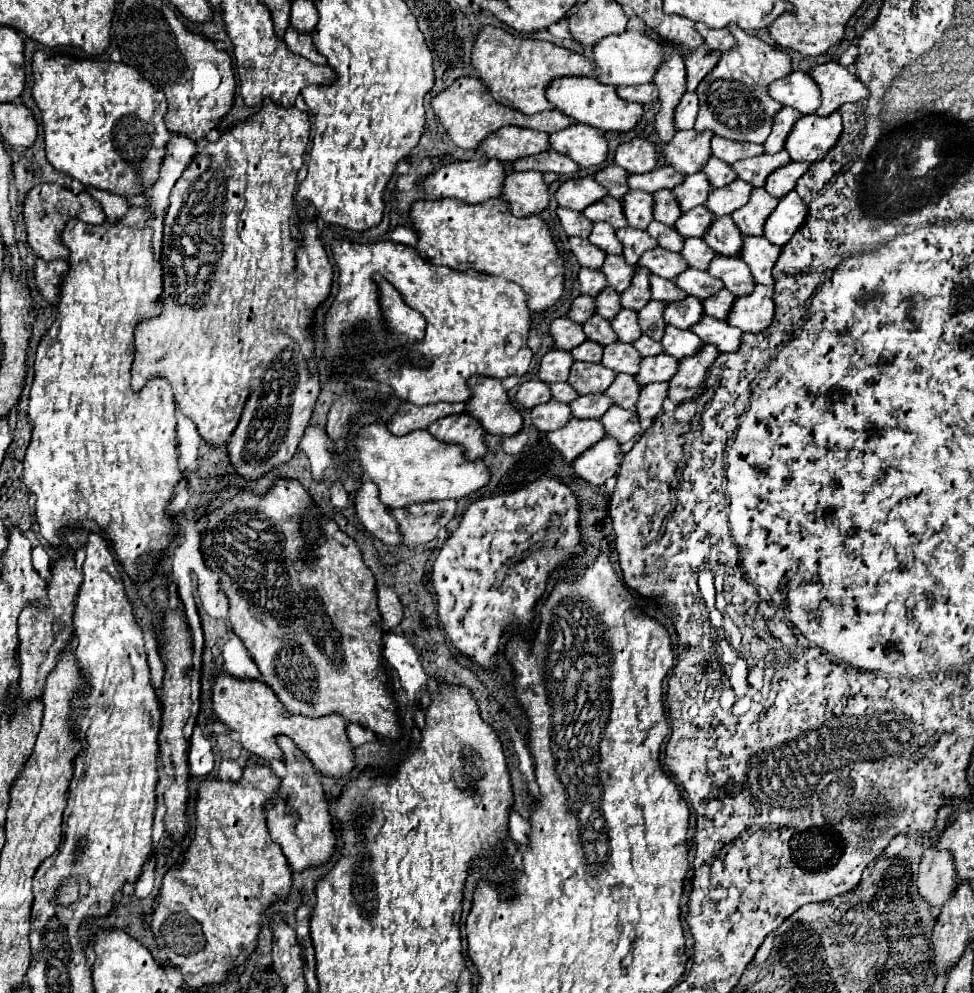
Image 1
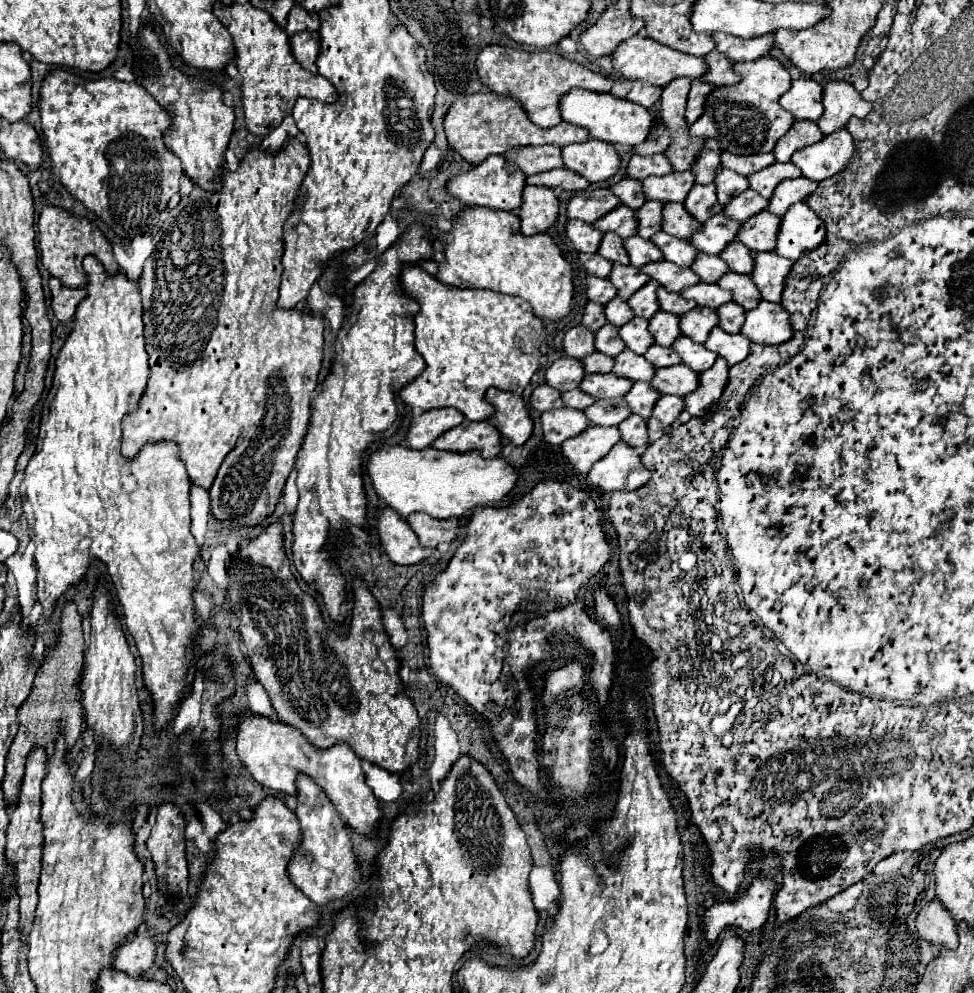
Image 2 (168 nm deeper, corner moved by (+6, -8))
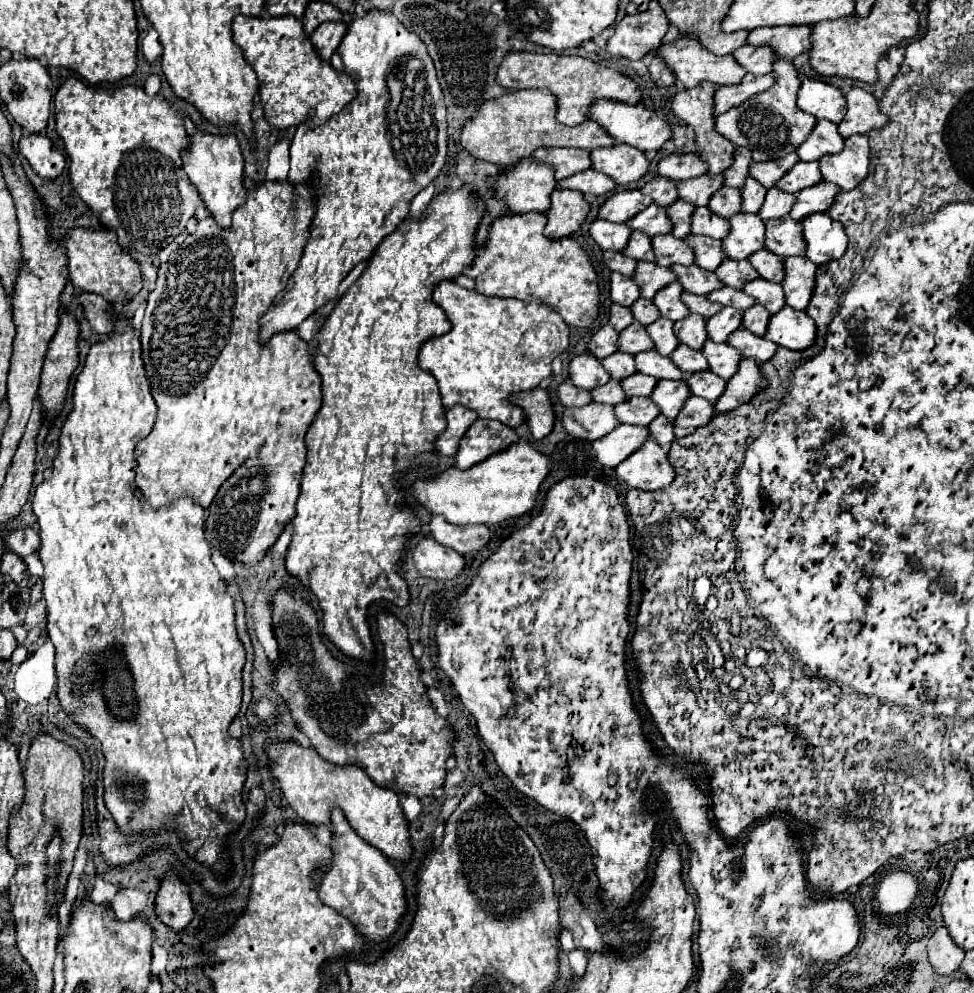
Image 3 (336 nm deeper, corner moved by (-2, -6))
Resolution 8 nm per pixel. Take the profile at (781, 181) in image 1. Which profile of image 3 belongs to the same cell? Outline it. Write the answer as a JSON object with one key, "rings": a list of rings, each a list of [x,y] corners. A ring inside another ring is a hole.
{"rings":[[[820,182],[820,186],[812,186],[812,190],[800,190],[800,194],[796,194],[796,206],[792,208],[790,218],[800,222],[810,214],[826,212],[834,204],[838,194],[840,188],[830,182]]]}

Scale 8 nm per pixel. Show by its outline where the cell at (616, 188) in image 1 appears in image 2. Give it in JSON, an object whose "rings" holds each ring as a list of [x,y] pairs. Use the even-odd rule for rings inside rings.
{"rings":[[[632,178],[620,180],[620,182],[614,184],[610,190],[614,192],[616,198],[620,198],[620,202],[622,202],[624,206],[628,206],[628,208],[632,208],[632,210],[638,210],[638,208],[646,202],[646,198],[644,198],[644,194],[642,194],[642,182],[636,182],[636,180],[632,180]]]}

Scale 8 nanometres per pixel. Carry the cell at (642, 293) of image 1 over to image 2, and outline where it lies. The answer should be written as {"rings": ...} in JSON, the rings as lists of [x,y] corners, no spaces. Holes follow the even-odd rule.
{"rings":[[[648,280],[630,300],[628,306],[634,310],[634,316],[642,316],[646,320],[650,320],[650,316],[658,310],[658,300],[656,300],[656,288],[660,284],[656,284],[656,280]]]}

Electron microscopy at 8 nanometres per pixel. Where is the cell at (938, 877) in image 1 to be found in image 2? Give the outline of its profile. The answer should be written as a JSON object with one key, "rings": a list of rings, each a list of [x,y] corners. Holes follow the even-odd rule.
{"rings":[[[936,898],[932,902],[928,902],[918,912],[918,916],[916,916],[916,928],[918,928],[918,934],[924,940],[934,942],[938,948],[940,946],[956,948],[956,944],[958,944],[956,920],[944,908],[944,904],[940,900],[936,900]]]}

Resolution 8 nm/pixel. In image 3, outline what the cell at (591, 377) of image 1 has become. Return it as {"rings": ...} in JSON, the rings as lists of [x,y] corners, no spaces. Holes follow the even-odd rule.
{"rings":[[[636,372],[634,376],[628,376],[622,380],[622,386],[624,386],[624,392],[626,396],[650,396],[656,388],[656,378],[652,376],[644,376],[640,372]]]}

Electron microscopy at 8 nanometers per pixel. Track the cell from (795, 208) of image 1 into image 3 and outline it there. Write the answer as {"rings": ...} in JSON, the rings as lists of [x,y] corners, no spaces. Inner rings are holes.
{"rings":[[[812,214],[812,218],[804,218],[802,226],[808,244],[806,258],[814,264],[826,264],[844,256],[848,238],[840,222],[832,220],[828,214]]]}

